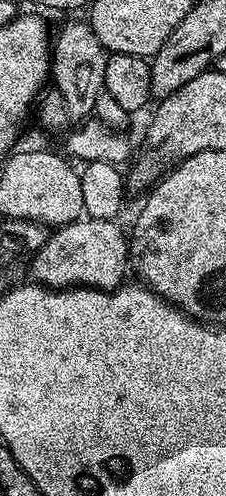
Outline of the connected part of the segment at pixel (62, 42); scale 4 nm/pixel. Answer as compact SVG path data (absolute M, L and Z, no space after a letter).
M88 22L65 23L58 31L56 28L51 39L51 79L56 91L63 93L63 101L67 101L70 117L93 115L95 101L99 101L101 92L105 90L106 58L105 47L99 37L95 37Z

